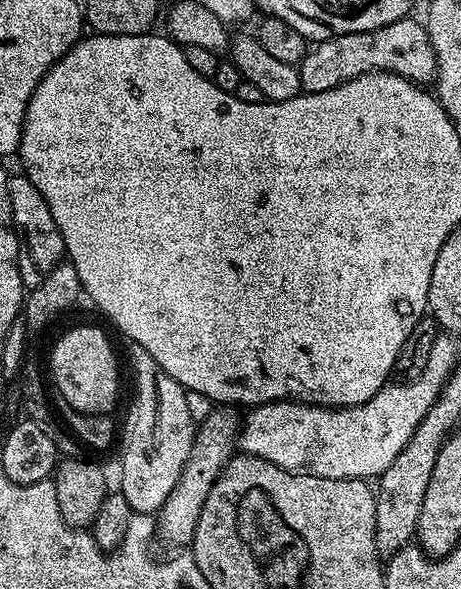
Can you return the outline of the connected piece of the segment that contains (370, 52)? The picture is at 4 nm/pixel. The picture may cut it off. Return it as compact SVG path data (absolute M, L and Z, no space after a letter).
M407 16L392 20L392 24L384 24L384 28L352 32L311 45L297 68L303 91L315 94L328 92L348 80L370 74L374 70L392 72L396 76L404 76L410 82L430 84L438 76L438 57L425 25L419 19L417 22L414 16Z

